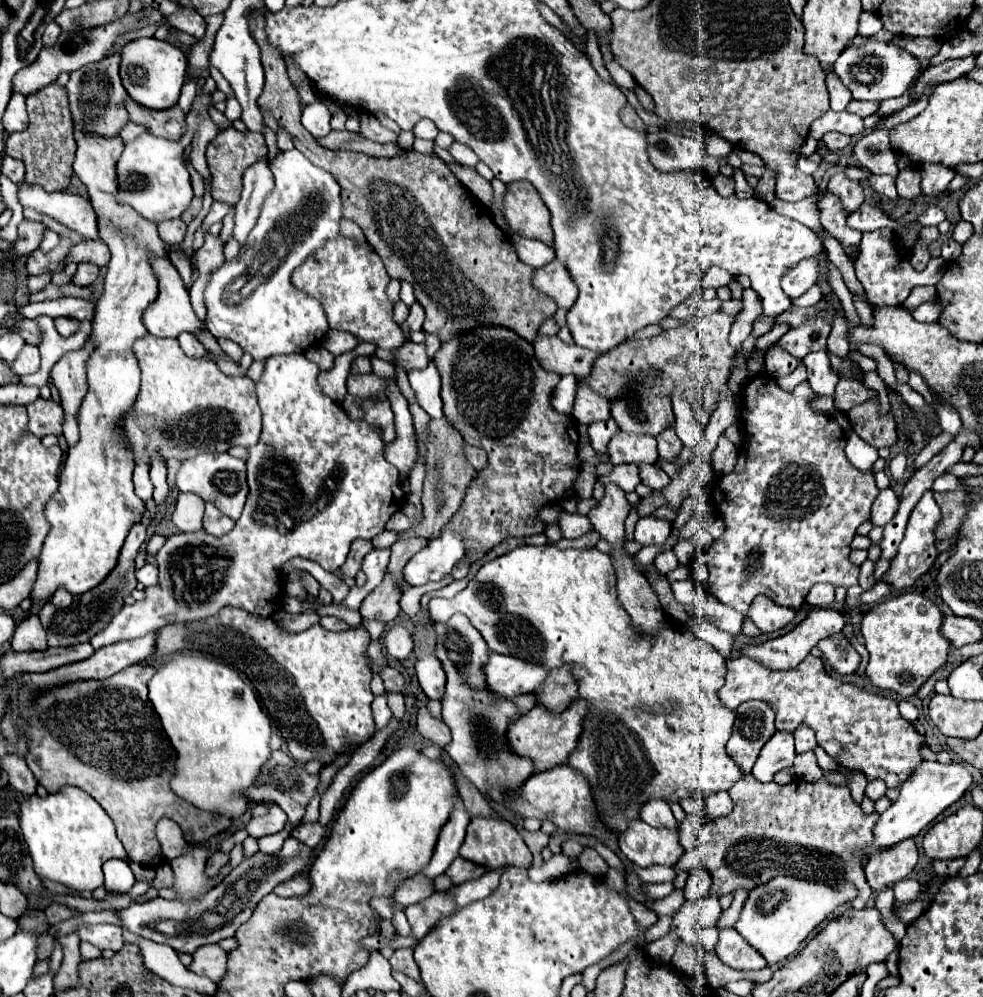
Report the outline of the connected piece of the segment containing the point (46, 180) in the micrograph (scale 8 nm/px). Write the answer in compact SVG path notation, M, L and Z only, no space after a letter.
M48 84L40 92L26 98L30 124L22 132L12 132L6 140L6 154L18 158L26 166L28 182L42 184L50 192L66 190L72 180L72 162L76 152L76 142L72 136L72 116L68 108L68 92L58 84Z

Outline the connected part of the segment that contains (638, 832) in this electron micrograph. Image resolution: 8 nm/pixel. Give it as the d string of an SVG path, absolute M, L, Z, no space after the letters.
M632 820L620 834L620 850L640 868L654 864L674 866L684 854L676 828L654 828L644 820Z

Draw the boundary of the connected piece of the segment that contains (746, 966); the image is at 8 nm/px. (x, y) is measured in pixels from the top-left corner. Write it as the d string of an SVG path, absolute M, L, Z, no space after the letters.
M734 928L719 930L716 954L726 966L730 966L734 970L762 970L762 968L766 968L764 956L760 956L760 952L756 952Z

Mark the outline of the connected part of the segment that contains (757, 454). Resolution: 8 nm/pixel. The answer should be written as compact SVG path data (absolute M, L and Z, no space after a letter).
M758 374L754 376L752 380L746 382L742 392L740 393L741 405L740 405L740 418L742 418L742 424L744 424L745 441L743 447L740 449L740 455L738 456L738 462L734 466L734 470L730 474L724 474L716 480L716 486L714 486L714 492L712 492L712 498L714 498L714 508L718 514L722 514L724 518L724 534L714 540L714 544L704 550L700 554L700 560L708 566L708 586L710 586L710 594L714 594L722 604L746 614L748 612L748 606L752 604L752 600L758 596L758 594L764 594L764 596L770 596L776 604L780 606L786 606L790 610L798 610L810 588L818 582L828 582L832 586L842 586L842 588L850 588L854 584L858 584L858 574L860 574L860 566L852 564L850 562L850 542L856 534L856 528L860 524L864 524L868 518L870 518L870 510L872 510L872 502L876 500L876 496L880 494L878 486L876 486L876 480L874 480L874 472L862 472L858 470L854 464L848 462L848 458L844 456L844 430L840 428L840 424L836 424L836 420L830 416L830 414L824 414L824 412L818 412L810 406L812 398L818 396L808 382L802 382L798 384L792 392L784 390L778 386L776 380L772 380L768 374Z

